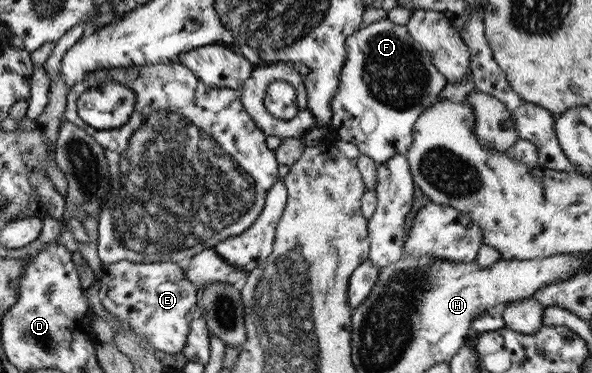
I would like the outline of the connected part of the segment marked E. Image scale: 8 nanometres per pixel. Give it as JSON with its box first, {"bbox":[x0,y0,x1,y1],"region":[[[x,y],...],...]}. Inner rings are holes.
{"bbox":[99,260,201,353],"region":[[[128,260],[104,264],[102,267],[99,297],[106,311],[120,322],[125,322],[152,347],[164,353],[178,353],[184,348],[190,330],[190,323],[201,316],[198,309],[198,287],[194,285],[185,271],[170,260],[160,263],[136,263]]]}

